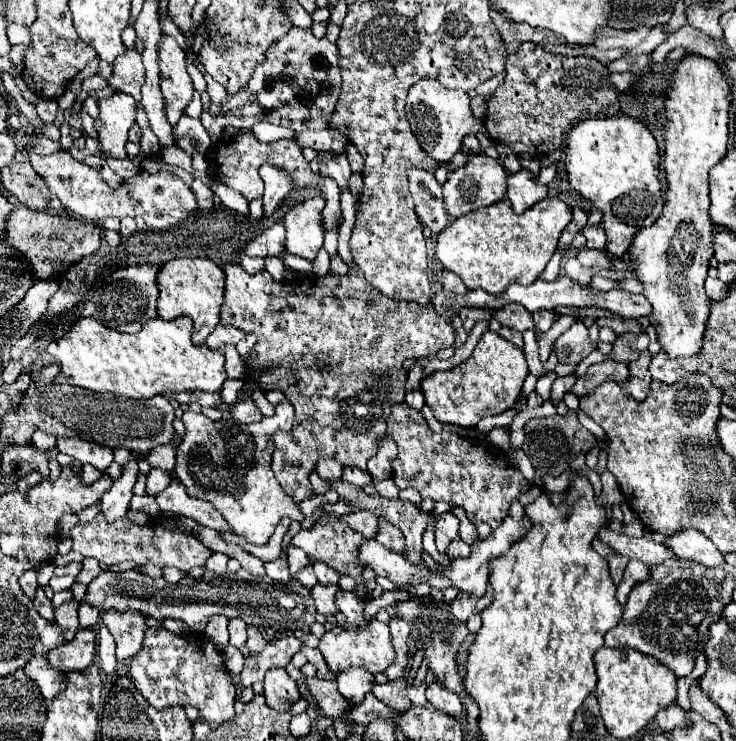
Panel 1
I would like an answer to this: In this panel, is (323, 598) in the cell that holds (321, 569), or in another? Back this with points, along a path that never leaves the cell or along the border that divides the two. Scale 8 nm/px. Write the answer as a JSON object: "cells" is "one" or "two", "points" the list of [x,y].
{"cells":"two","points":[[319,582],[322,585],[338,584]]}

